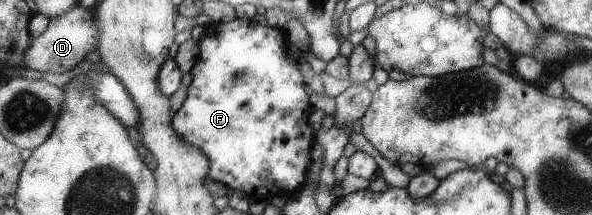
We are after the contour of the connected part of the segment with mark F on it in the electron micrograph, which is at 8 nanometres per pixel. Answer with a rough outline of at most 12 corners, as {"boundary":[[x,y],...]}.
{"boundary":[[205,26],[178,137],[208,178],[305,188],[314,108],[283,29]]}

